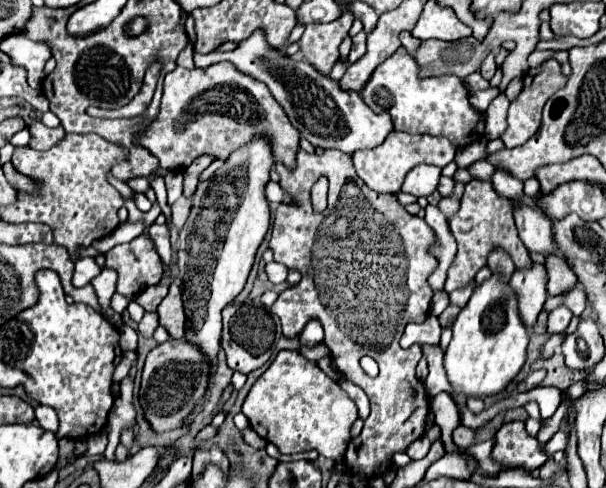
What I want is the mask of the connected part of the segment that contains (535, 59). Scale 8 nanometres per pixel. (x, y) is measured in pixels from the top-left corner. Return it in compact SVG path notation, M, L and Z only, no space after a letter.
M534 50L528 57L528 65L530 68L541 65L544 61L553 57L556 51L553 50Z

